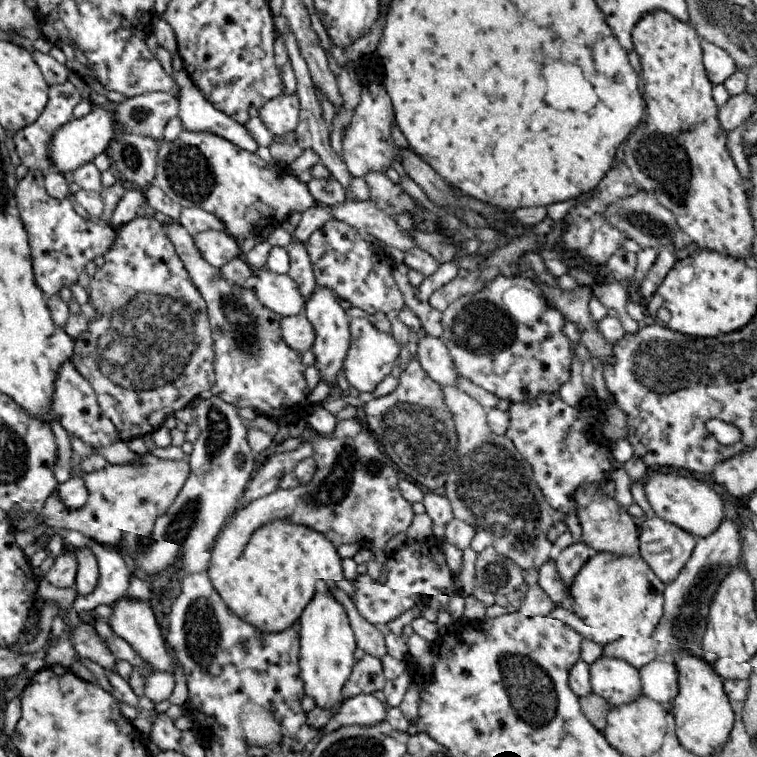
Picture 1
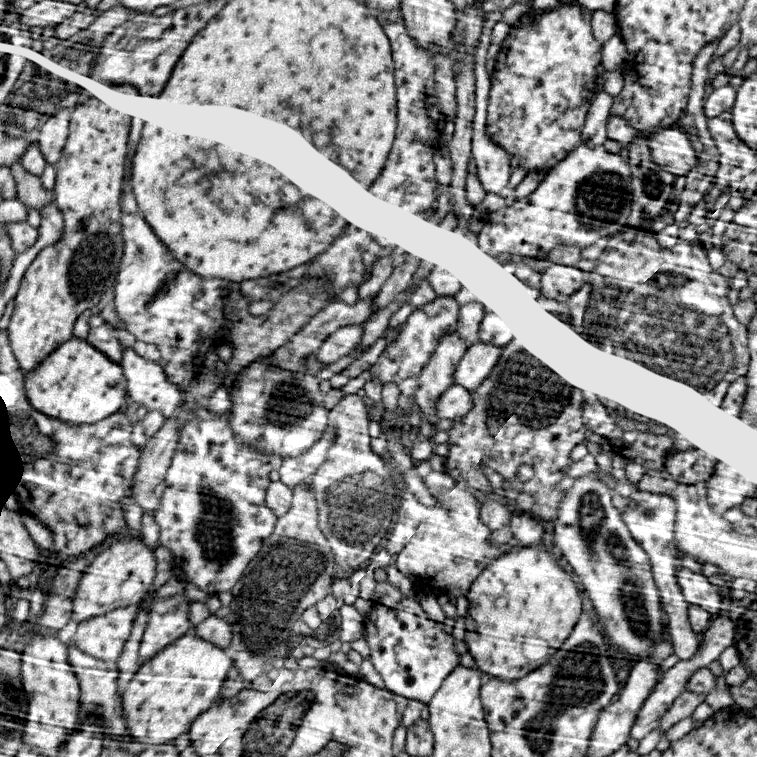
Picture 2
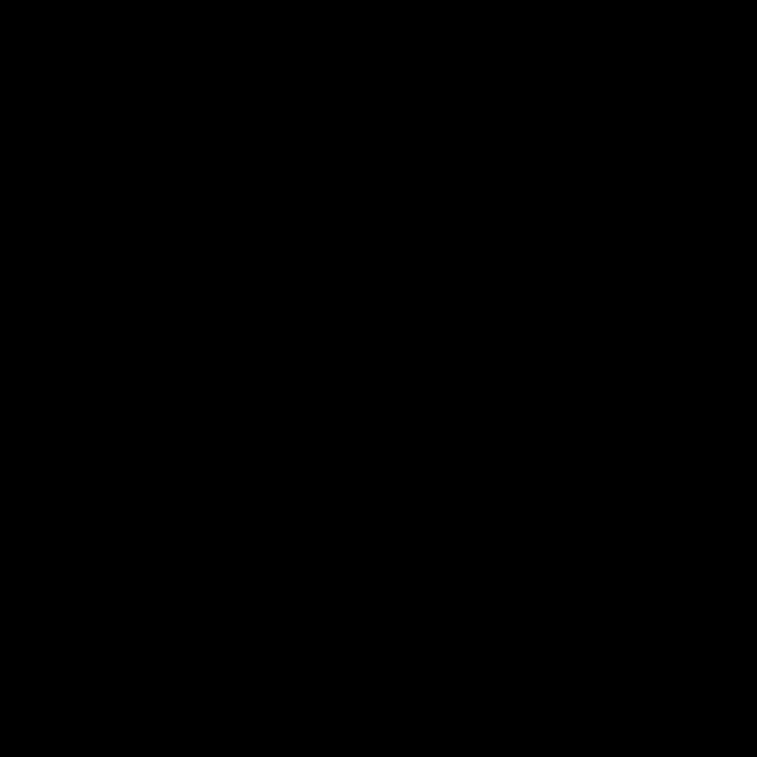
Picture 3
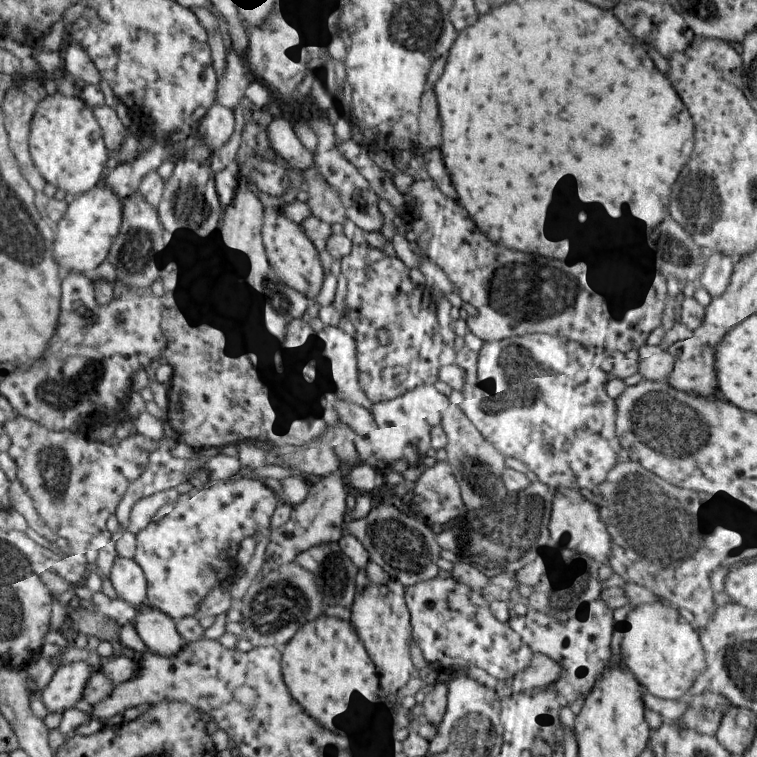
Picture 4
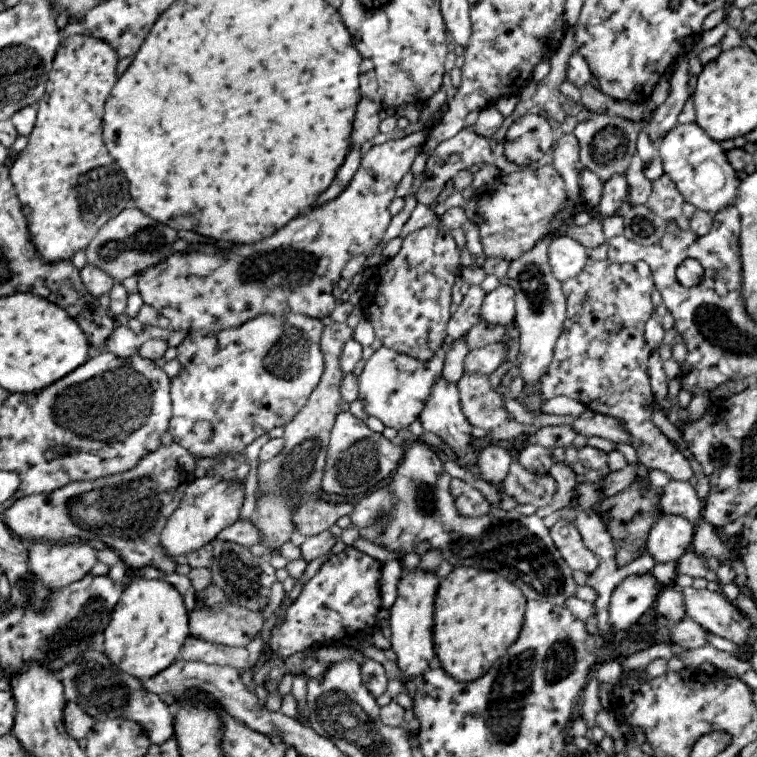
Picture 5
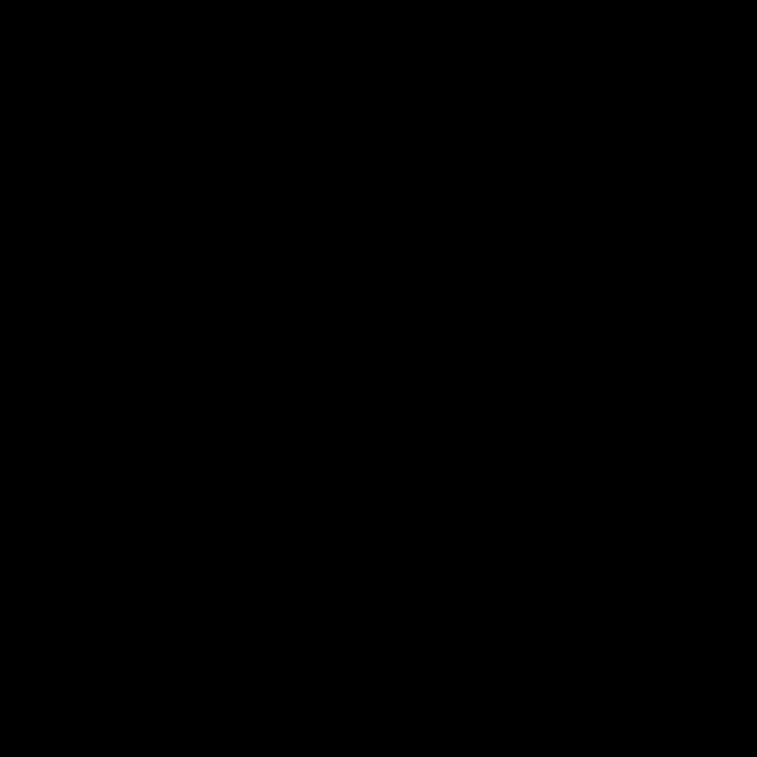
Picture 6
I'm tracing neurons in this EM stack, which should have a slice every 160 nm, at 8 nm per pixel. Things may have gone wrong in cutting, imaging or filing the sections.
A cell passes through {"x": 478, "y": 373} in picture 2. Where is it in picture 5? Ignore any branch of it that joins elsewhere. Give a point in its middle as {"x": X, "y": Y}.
{"x": 497, "y": 308}

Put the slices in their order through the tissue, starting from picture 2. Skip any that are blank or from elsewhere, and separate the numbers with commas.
2, 1, 5, 4

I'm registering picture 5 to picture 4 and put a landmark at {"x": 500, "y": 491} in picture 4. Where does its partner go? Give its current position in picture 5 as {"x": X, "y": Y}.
{"x": 295, "y": 459}

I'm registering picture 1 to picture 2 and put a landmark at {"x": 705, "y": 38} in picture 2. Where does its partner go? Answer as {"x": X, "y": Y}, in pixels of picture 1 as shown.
{"x": 71, "y": 8}

